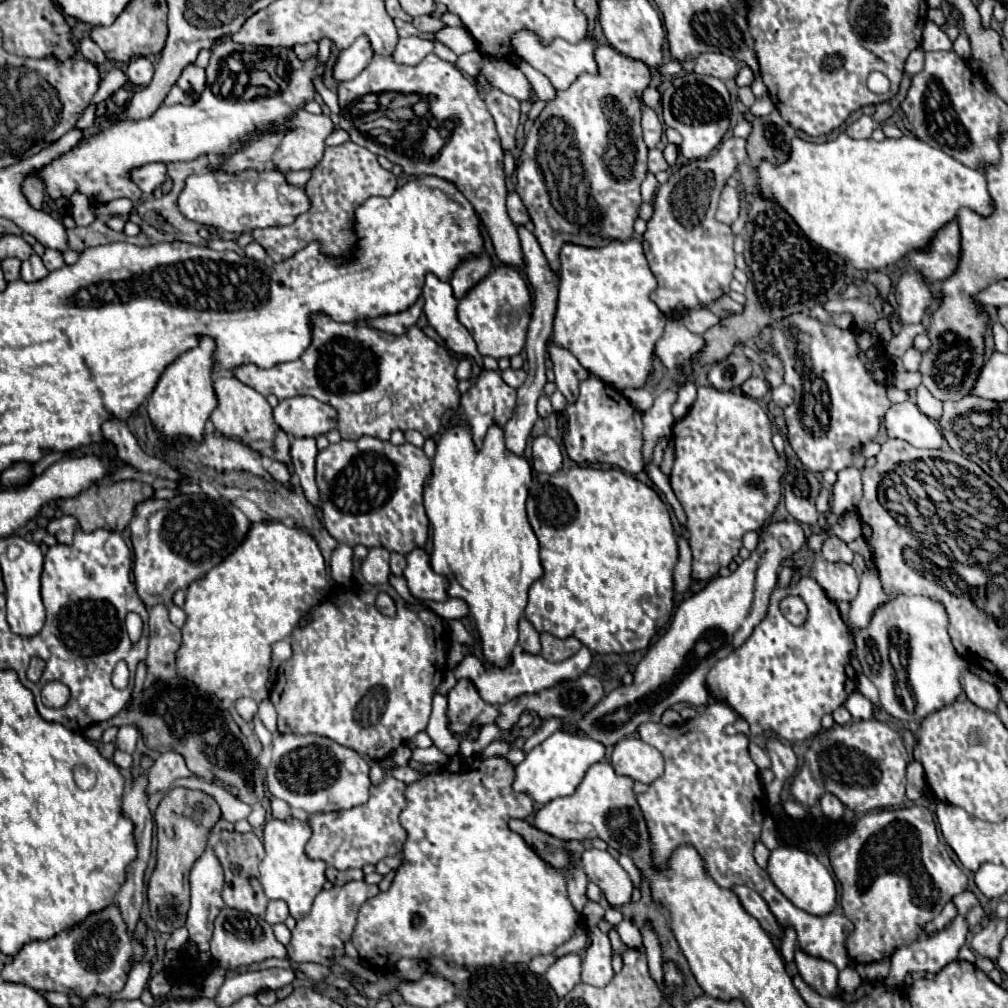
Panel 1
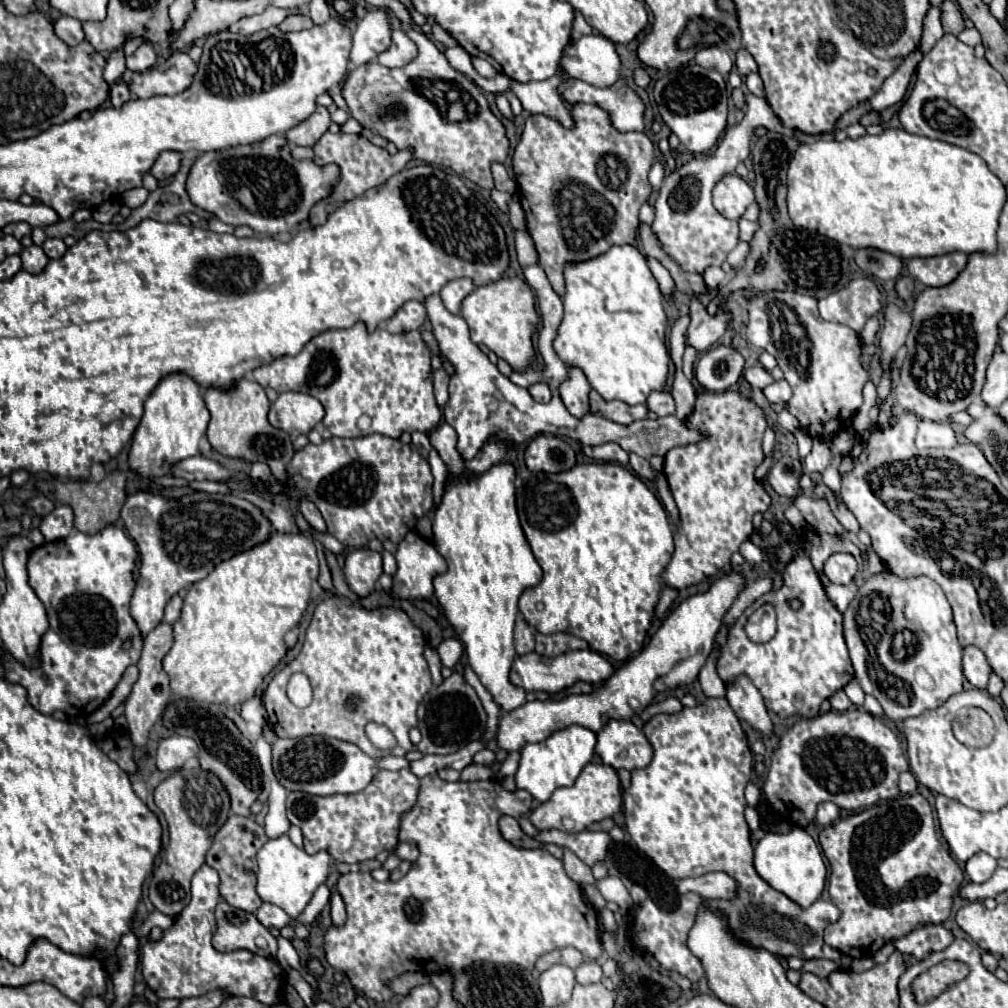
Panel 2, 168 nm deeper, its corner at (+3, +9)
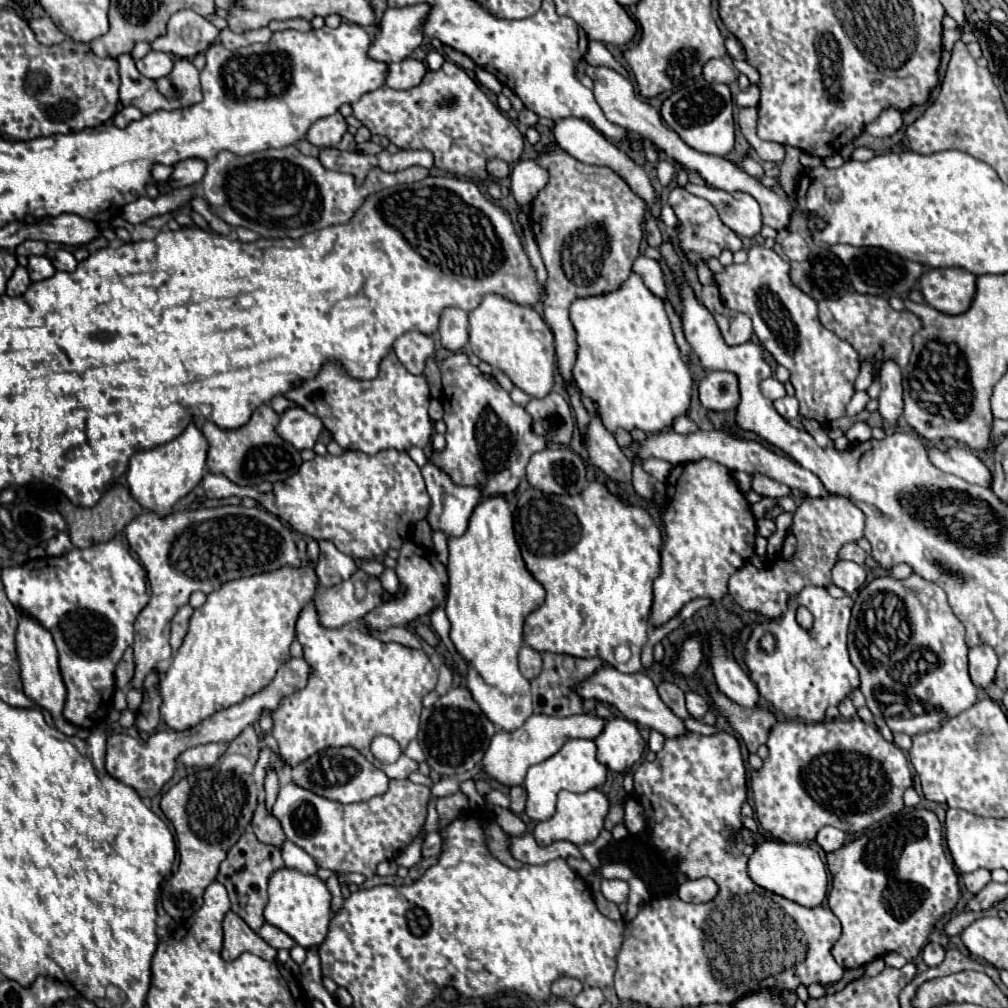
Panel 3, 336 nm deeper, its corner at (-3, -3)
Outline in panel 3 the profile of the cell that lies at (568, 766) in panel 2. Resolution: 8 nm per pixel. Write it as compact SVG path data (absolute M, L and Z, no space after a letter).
M569 739L553 757L545 759L543 763L533 765L527 771L525 777L525 789L527 789L527 809L525 813L535 821L545 821L555 815L555 801L559 791L571 791L571 793L585 793L589 789L601 787L605 783L607 767L603 767L597 761L597 747L591 739Z

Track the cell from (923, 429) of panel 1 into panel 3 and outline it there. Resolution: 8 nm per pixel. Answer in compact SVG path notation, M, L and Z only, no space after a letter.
M931 445L929 461L941 471L953 473L969 483L979 483L979 485L991 483L991 471L983 465L983 461L977 455L973 455L963 445L953 445L953 447Z

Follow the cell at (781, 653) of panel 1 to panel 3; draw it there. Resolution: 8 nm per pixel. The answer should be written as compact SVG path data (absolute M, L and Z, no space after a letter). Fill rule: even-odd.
M811 585L789 599L787 611L779 619L763 621L751 631L743 651L743 661L761 697L785 717L819 723L823 721L829 705L839 705L853 689L859 687L859 671L851 663L847 651L851 607L851 597L845 595L843 599L833 599L825 587ZM799 605L811 609L815 617L813 629L809 631L801 629L795 621L795 611ZM767 631L771 631L777 639L777 649L773 655L765 655L757 647L759 637Z

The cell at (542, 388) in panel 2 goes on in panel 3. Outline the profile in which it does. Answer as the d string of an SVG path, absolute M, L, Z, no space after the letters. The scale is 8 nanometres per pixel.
M551 391L543 399L531 399L525 409L533 417L533 429L547 437L553 447L569 445L575 417L563 395Z

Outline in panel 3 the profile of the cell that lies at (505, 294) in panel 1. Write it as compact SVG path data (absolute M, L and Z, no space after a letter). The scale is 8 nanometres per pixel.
M495 293L485 295L479 307L469 313L469 341L481 361L501 369L527 395L543 397L553 389L553 333L533 307L519 305Z

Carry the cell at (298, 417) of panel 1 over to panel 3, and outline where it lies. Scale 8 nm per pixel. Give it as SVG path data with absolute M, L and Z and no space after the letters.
M289 407L281 415L275 431L285 441L289 441L295 449L303 451L303 449L311 449L317 443L323 431L323 421L317 415L303 411L301 407Z

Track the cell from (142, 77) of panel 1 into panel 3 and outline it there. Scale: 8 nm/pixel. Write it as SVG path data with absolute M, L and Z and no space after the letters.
M149 51L143 59L137 61L137 69L141 75L145 75L149 79L161 79L173 69L173 61L167 53Z

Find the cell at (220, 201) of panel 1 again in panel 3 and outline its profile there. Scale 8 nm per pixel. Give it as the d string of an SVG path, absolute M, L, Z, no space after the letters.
M289 145L283 149L269 149L269 153L259 151L245 157L223 151L207 165L201 185L209 209L225 223L233 227L247 227L265 239L299 239L305 233L347 223L367 195L393 185L415 183L427 175L429 171L423 167L409 167L397 173L375 169L367 175L365 183L357 187L351 175L327 171L319 159L305 157L295 149L295 145Z

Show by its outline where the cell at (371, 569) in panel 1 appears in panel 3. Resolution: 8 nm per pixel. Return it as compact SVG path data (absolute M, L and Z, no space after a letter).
M357 569L351 579L329 587L325 595L315 599L315 607L325 627L341 627L343 623L361 621L369 611L383 603L383 585L379 577Z

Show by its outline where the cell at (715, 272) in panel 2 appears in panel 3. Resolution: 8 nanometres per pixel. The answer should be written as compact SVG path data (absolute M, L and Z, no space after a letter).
M697 263L697 275L699 275L701 285L717 285L713 271L705 263Z

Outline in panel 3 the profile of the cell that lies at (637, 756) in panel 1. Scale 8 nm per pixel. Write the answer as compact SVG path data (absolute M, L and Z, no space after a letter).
M623 717L607 721L607 727L595 739L597 759L615 773L627 773L635 763L643 759L645 741L639 735L635 723Z

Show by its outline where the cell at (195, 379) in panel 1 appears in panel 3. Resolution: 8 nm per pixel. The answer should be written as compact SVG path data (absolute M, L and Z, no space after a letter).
M189 423L187 429L173 441L165 445L157 445L151 451L141 451L133 455L129 461L129 471L127 471L127 483L129 483L131 495L153 513L169 515L171 507L181 497L191 493L203 479L207 449L209 449L209 443L205 435L201 433L201 429L195 423Z

